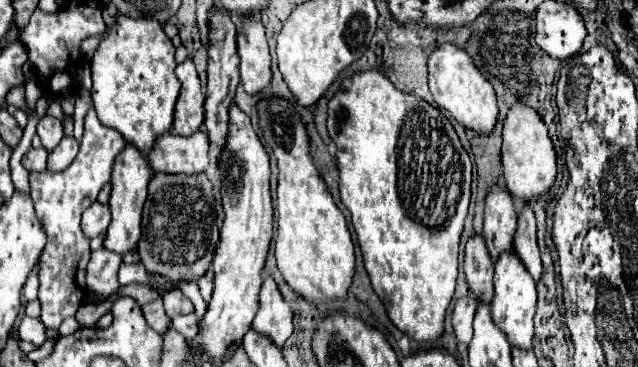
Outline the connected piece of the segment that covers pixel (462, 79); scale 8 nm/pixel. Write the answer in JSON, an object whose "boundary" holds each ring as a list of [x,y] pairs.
{"boundary":[[[443,43],[433,49],[427,65],[429,65],[429,89],[435,97],[435,103],[451,111],[451,115],[467,129],[473,129],[481,135],[493,131],[499,113],[495,89],[491,81],[485,79],[483,73],[477,69],[471,55],[455,43]]]}

